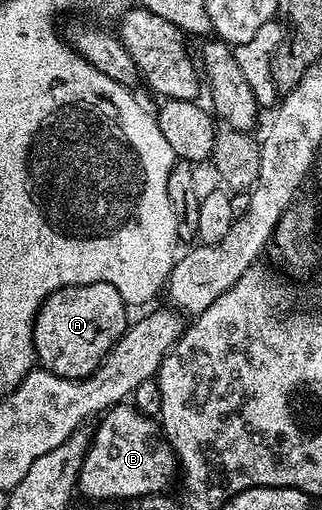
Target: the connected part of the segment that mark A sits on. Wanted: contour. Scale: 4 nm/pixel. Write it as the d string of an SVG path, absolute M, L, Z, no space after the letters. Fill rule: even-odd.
M108 283L57 289L35 315L36 360L63 379L88 379L127 330L127 311L129 304Z

